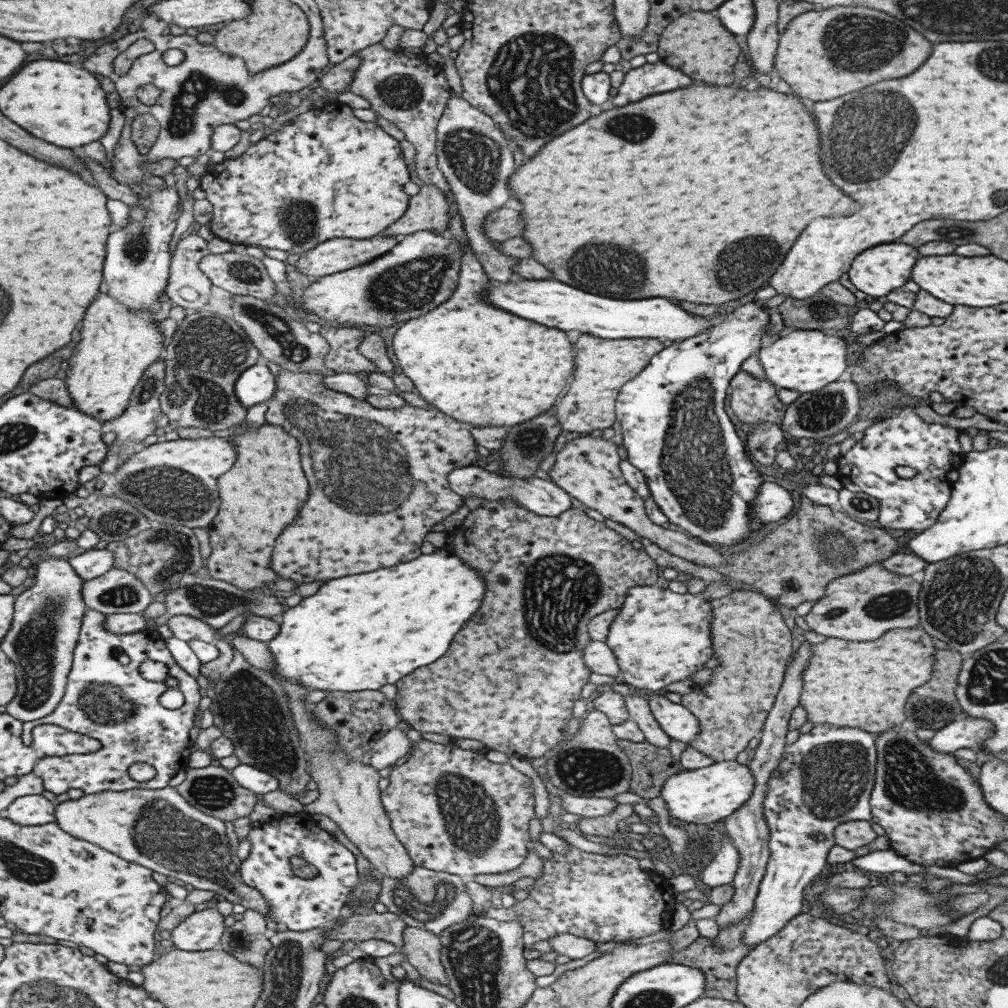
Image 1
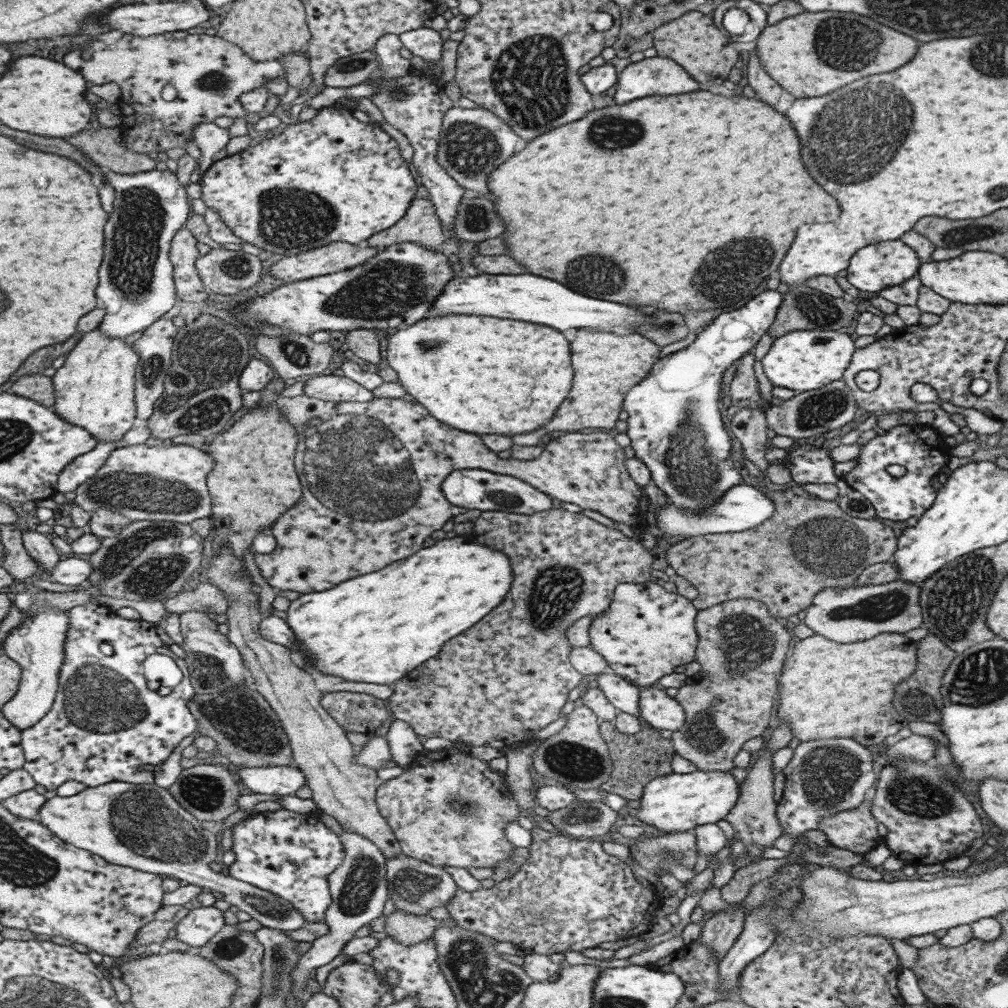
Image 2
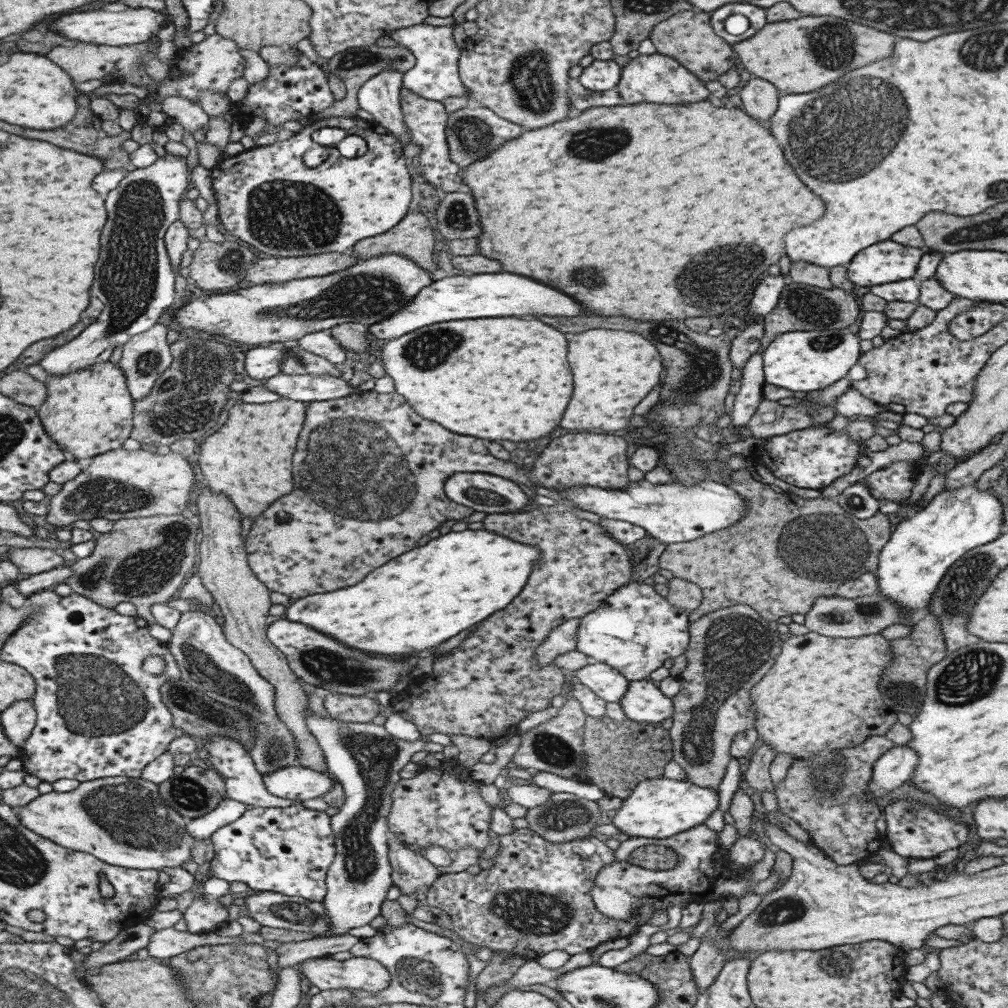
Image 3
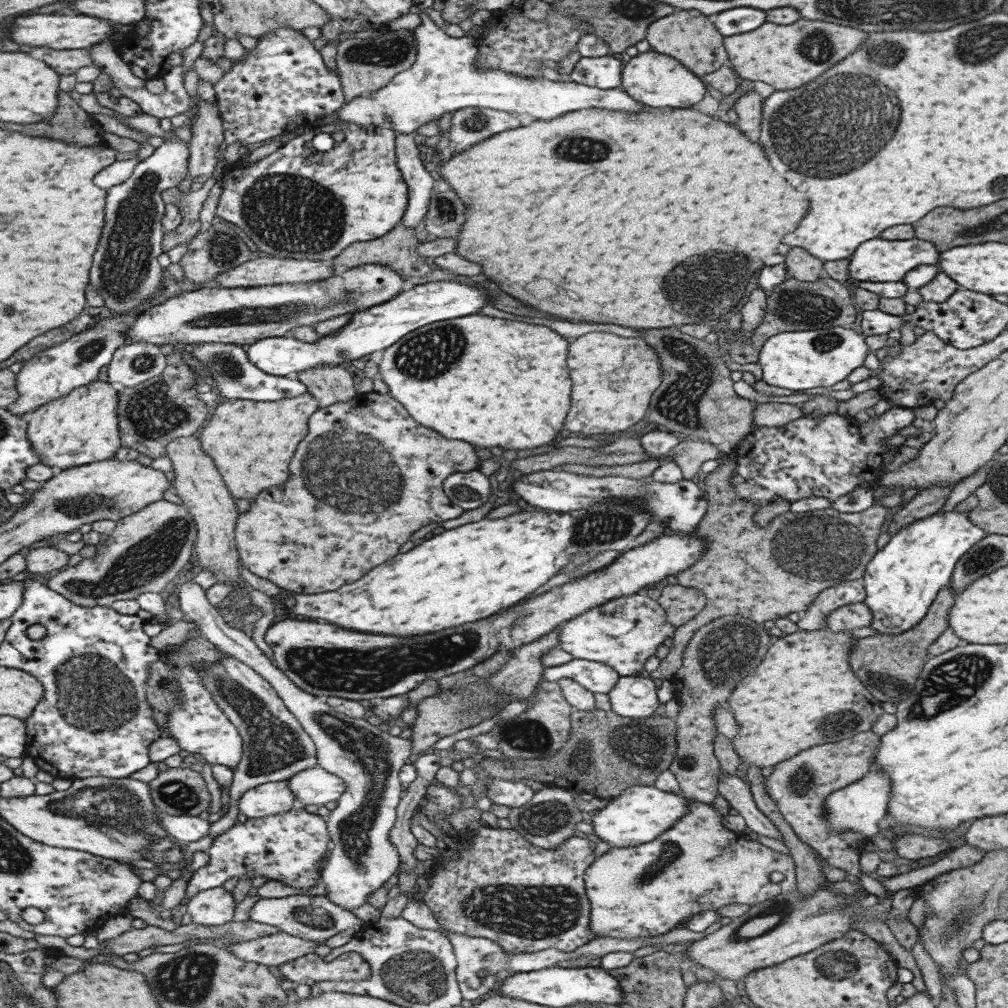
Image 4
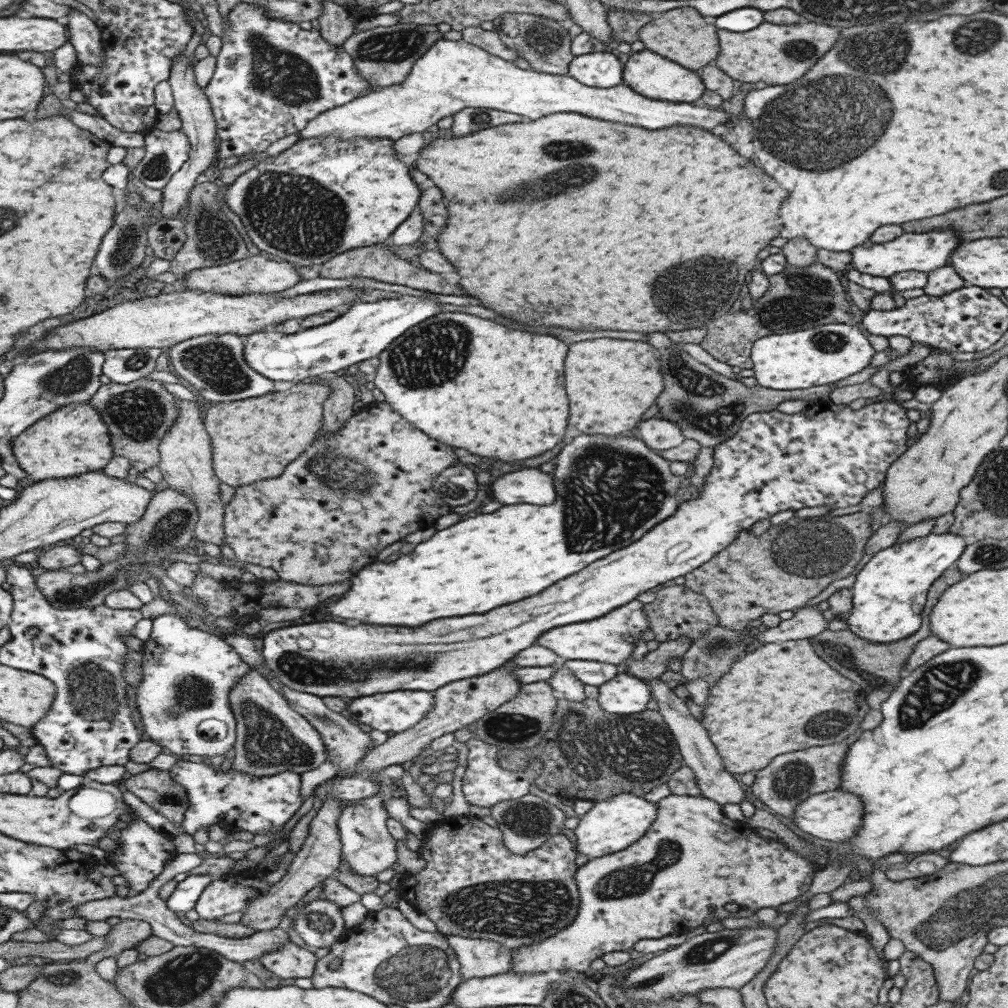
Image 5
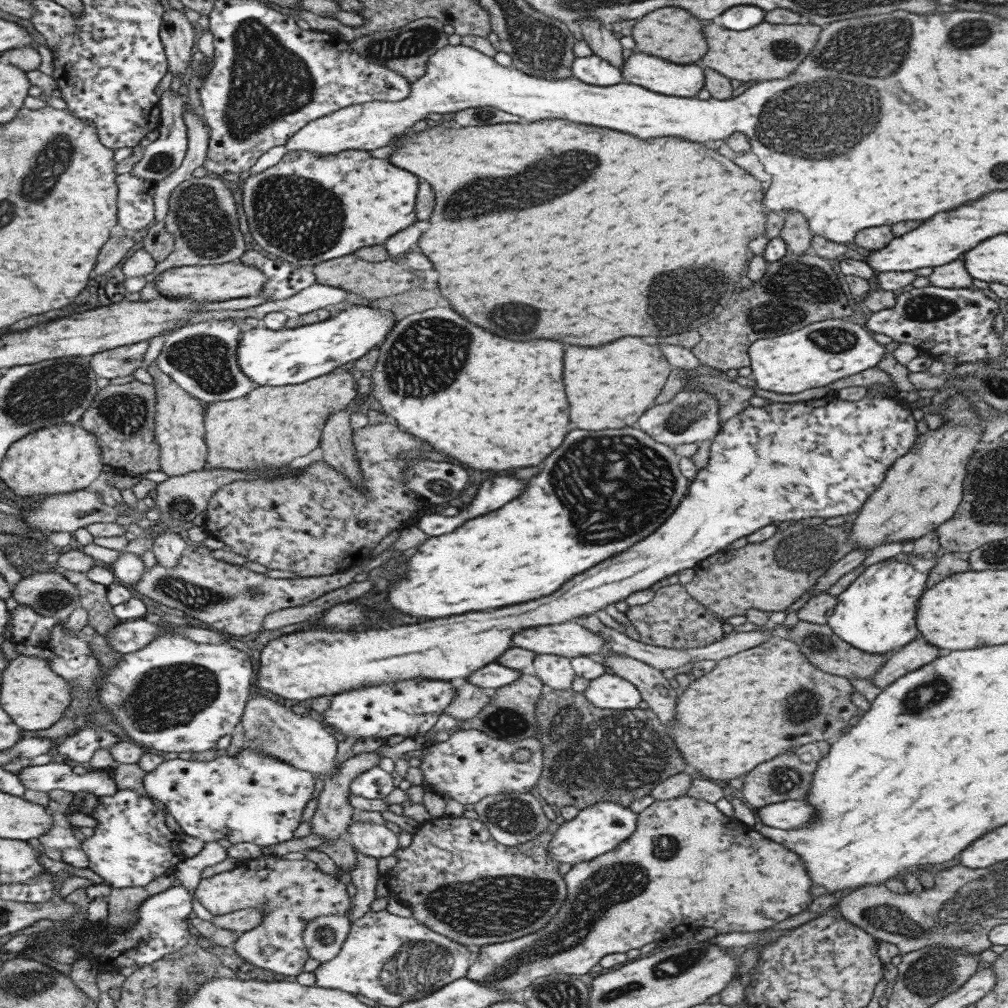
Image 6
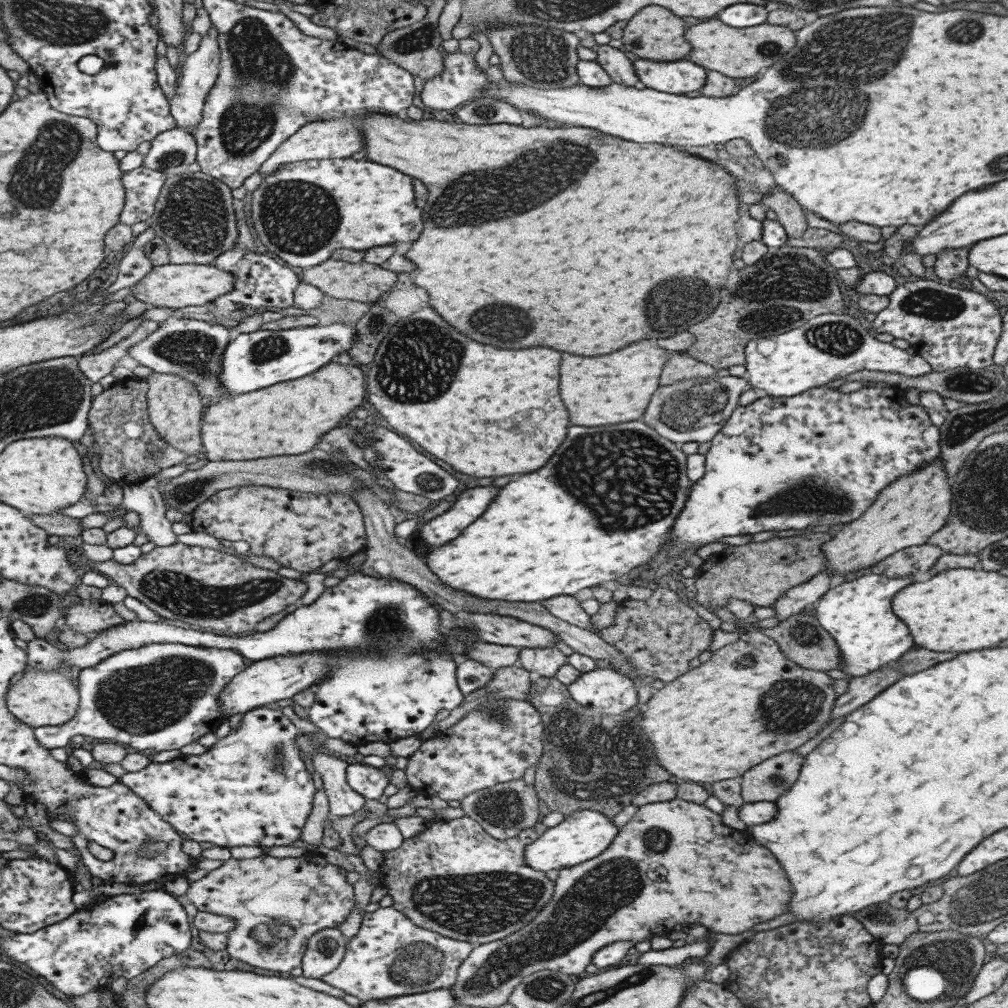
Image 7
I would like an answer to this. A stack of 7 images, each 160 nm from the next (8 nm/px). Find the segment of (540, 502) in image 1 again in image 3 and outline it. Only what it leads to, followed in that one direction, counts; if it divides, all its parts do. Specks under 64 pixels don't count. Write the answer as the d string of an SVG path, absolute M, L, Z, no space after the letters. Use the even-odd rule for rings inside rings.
M454 473L443 484L443 493L457 504L466 506L475 512L499 514L528 510L533 506L527 497L511 480L484 473Z

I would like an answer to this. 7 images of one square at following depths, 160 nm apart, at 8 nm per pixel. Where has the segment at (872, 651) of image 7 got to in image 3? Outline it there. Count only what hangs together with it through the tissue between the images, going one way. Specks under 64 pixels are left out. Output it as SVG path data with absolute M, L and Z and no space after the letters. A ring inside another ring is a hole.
M976 483L959 489L942 490L914 516L897 523L890 534L889 541L885 542L879 554L876 569L873 572L876 576L876 592L886 596L904 612L915 613L919 608L927 608L938 582L951 564L969 550L997 540L996 538L1003 532L1002 506L992 490L993 488L977 489Z

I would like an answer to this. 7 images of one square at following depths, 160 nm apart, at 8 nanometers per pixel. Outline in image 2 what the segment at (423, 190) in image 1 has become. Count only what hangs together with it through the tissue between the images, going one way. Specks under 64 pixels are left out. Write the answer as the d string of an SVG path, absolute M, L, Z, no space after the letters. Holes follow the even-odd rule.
M421 199L409 204L405 216L393 224L393 228L373 234L369 240L365 240L365 244L375 248L378 253L400 242L412 242L435 249L443 240L443 229L432 202L430 199Z

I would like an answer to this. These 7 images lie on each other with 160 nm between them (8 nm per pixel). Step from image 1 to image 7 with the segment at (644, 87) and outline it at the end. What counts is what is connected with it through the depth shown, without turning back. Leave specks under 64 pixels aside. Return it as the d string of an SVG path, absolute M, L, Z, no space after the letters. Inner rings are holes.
M637 59L632 62L631 67L637 75L639 86L674 95L683 95L686 92L699 90L706 79L705 70L701 66L695 66L693 62L683 59L675 61Z

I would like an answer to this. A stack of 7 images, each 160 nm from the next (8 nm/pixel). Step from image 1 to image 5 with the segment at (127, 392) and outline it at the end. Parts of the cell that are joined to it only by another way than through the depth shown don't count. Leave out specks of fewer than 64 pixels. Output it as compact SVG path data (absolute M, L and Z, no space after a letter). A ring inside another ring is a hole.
M88 402L70 404L33 424L13 441L12 452L23 471L34 482L65 479L99 471L113 455L112 440L97 408Z

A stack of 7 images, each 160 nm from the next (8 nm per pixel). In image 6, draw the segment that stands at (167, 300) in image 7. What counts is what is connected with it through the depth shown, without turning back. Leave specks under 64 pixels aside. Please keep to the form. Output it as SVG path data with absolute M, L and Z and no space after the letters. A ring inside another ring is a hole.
M221 263L205 266L180 266L157 274L152 280L160 296L167 298L192 298L203 302L221 302L231 298L256 296L266 276L254 266L241 263Z

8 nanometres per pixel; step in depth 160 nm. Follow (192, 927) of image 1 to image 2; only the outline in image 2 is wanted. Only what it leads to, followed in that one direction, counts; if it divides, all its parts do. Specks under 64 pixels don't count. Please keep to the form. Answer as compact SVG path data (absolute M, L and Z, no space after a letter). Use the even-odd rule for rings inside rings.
M193 908L174 927L175 938L189 945L190 951L193 951L209 942L224 925L222 912L217 908Z

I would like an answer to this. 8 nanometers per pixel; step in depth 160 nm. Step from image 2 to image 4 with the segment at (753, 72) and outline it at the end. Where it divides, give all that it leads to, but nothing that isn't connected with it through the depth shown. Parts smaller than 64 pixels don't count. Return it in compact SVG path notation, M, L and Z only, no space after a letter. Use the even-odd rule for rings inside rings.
M752 90L735 101L734 110L737 114L735 128L739 132L749 134L751 138L757 136L760 129L761 107L764 98L763 95L759 95L759 93Z

